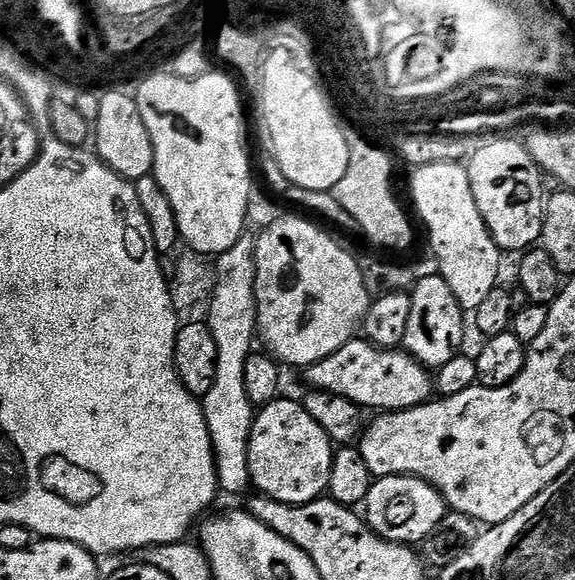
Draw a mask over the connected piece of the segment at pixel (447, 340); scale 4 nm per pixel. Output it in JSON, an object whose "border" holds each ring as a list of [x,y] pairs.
{"border":[[[438,272],[428,273],[420,282],[416,282],[410,296],[409,324],[405,328],[402,349],[412,354],[422,366],[440,368],[460,353],[465,311],[453,296],[453,288],[445,284],[443,275]]]}

